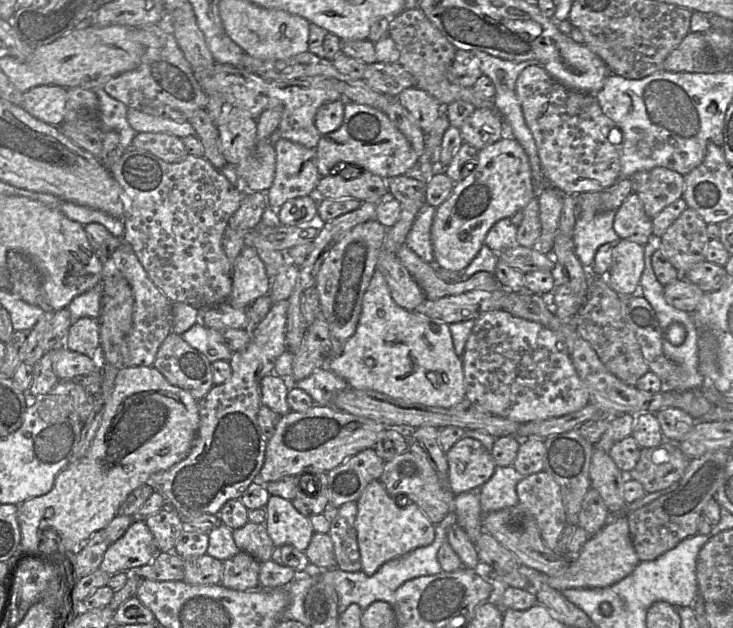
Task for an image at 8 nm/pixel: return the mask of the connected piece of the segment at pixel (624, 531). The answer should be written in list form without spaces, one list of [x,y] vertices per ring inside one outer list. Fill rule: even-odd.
[[[627,515],[612,517],[599,532],[589,537],[576,556],[570,558],[570,565],[556,576],[548,576],[521,566],[520,569],[504,576],[488,575],[488,578],[498,587],[511,586],[532,590],[541,586],[549,586],[558,591],[570,588],[610,587],[632,573],[640,562],[630,537]]]

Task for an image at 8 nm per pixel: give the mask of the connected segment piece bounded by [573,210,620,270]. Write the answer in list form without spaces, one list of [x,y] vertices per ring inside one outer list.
[[[616,211],[599,213],[593,218],[578,217],[573,234],[574,251],[583,266],[591,269],[598,248],[620,240],[614,230]]]

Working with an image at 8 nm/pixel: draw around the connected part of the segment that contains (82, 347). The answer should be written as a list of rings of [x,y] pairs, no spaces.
[[[83,317],[72,323],[64,346],[89,357],[97,357],[100,350],[99,320]]]

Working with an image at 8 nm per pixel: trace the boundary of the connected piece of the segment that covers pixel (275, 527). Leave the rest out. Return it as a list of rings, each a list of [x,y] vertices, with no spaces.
[[[270,495],[265,508],[265,527],[274,546],[292,545],[304,552],[315,533],[309,517],[300,513],[292,501],[280,496]]]

